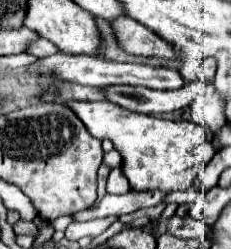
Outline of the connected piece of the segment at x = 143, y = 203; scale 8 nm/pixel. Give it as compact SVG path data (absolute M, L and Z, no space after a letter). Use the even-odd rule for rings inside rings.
M131 191L127 195L109 195L107 193L99 201L95 211L79 211L79 215L81 215L81 221L111 217L111 215L127 215L137 209L161 203L161 197L163 197L163 193L159 193L159 191L143 191L143 193Z

